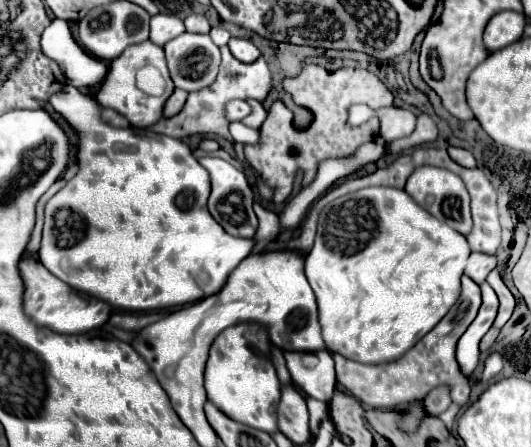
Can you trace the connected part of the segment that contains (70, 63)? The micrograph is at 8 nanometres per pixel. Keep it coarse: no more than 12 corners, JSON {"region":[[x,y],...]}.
{"region":[[66,21],[42,35],[54,59],[70,85],[96,87],[108,67],[88,55]]}

